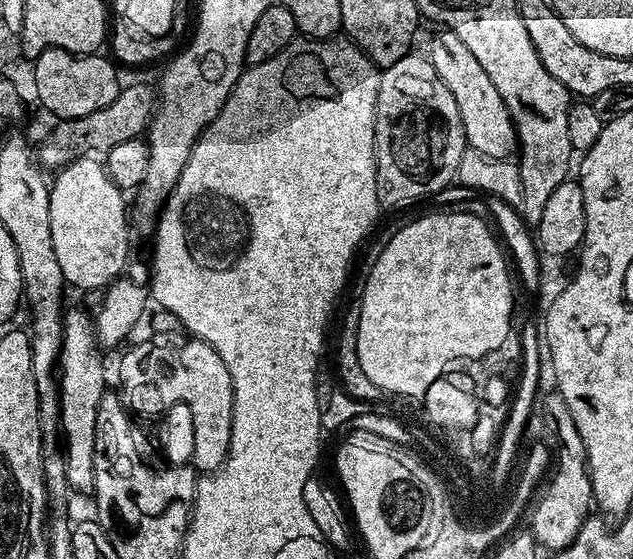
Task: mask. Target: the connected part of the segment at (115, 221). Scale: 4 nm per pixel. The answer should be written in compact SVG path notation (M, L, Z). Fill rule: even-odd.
M98 158L75 159L68 167L58 168L56 175L49 183L49 225L53 225L53 250L57 252L64 284L102 292L131 263L128 200L123 200L124 192L108 177L106 166Z

